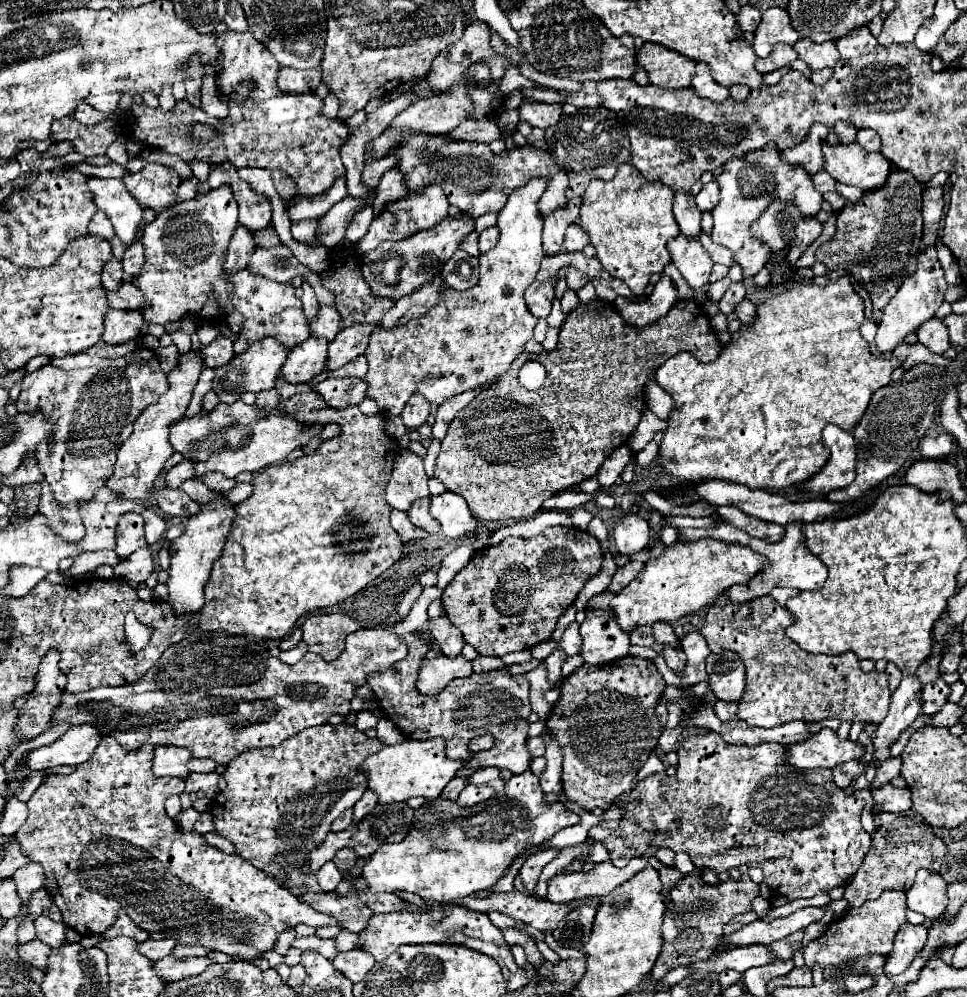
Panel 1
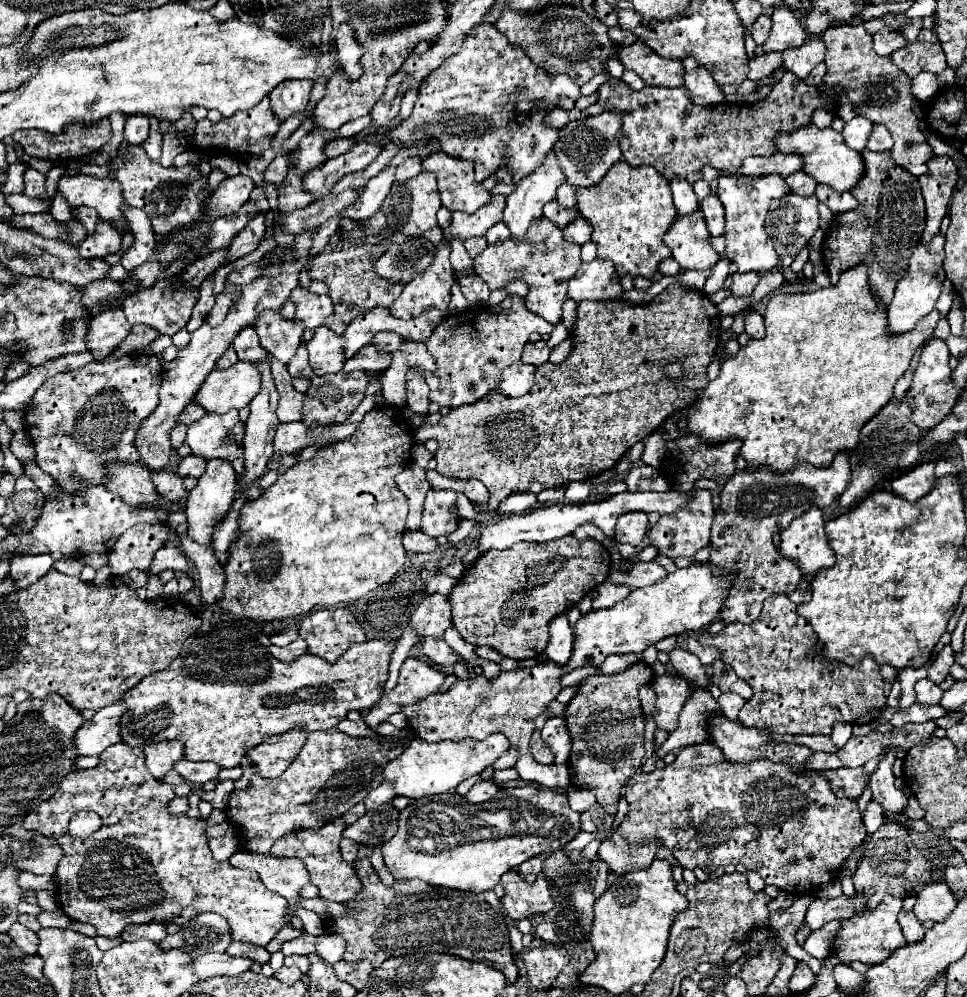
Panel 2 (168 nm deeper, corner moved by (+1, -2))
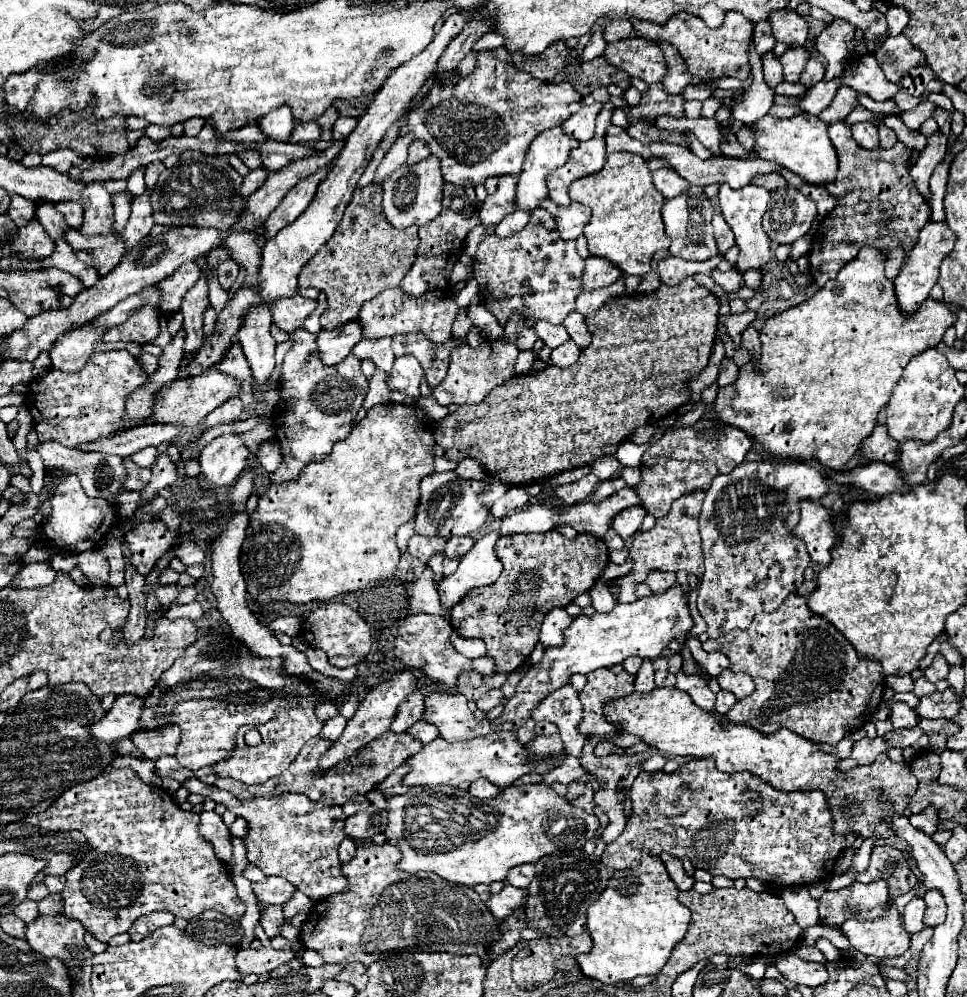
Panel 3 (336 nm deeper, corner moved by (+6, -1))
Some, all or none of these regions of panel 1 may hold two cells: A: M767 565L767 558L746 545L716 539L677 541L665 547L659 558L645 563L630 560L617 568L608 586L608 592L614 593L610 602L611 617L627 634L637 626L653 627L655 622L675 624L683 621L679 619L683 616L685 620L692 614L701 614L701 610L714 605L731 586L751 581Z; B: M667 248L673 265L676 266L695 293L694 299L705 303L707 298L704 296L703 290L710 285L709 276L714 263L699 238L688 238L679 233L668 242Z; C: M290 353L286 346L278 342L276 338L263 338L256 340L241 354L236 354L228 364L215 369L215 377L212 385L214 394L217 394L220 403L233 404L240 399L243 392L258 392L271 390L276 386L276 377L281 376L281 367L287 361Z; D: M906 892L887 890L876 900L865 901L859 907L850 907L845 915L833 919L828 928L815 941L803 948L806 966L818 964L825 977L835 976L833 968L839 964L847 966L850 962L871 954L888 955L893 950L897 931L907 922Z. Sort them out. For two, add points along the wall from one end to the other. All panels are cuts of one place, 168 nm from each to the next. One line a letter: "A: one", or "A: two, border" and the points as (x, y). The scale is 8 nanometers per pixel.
A: two, border (644, 563), (634, 578), (614, 594)
B: one
C: one
D: one

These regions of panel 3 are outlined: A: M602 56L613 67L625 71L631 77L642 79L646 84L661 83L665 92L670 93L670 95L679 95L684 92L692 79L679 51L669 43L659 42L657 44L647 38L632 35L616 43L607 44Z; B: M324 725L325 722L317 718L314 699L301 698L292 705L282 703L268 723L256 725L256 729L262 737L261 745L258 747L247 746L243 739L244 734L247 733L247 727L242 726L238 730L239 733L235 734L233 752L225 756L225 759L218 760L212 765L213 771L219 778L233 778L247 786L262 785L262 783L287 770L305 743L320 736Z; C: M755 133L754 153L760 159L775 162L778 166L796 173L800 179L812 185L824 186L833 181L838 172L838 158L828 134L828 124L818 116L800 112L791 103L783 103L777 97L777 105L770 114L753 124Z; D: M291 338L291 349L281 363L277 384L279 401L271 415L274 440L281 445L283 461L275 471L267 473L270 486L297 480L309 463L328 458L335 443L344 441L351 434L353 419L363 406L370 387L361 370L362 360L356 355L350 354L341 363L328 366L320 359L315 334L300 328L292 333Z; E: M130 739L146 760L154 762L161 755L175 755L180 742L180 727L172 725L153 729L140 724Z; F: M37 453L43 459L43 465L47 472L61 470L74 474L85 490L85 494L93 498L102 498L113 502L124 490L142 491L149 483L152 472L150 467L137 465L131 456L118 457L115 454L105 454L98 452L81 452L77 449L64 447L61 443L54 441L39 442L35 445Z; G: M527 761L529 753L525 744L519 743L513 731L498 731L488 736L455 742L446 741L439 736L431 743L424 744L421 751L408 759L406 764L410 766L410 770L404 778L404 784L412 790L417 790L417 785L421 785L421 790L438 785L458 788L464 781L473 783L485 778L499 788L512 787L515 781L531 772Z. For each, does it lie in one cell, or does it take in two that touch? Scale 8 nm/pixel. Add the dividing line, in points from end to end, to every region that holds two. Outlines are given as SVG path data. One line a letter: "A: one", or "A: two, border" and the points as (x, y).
A: two, border (658, 44), (665, 62), (665, 71), (660, 82)
B: one
C: two, border (799, 111), (787, 117), (769, 114)
D: one
E: one
F: two, border (122, 458), (121, 465), (124, 468), (125, 474), (121, 485), (124, 489)
G: one

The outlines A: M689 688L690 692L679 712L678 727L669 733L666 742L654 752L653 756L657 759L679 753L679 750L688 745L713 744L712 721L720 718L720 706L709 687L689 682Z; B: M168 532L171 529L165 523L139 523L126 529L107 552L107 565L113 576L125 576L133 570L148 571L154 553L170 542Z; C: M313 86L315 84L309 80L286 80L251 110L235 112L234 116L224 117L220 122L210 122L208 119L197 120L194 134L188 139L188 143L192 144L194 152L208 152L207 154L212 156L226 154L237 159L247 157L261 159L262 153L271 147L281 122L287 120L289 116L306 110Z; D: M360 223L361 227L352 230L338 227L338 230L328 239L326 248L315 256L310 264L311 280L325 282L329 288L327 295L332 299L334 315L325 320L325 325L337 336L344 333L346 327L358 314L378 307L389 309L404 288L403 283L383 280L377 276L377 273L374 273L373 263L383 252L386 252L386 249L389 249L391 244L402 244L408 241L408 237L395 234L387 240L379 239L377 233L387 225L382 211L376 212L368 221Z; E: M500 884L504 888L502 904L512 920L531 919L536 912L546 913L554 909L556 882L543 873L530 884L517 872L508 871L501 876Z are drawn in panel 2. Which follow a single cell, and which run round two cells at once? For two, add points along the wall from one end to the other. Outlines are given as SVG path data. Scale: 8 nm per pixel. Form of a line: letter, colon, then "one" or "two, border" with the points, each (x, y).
A: one
B: one
C: two, border (269, 96), (272, 110), (281, 121)
D: one
E: one

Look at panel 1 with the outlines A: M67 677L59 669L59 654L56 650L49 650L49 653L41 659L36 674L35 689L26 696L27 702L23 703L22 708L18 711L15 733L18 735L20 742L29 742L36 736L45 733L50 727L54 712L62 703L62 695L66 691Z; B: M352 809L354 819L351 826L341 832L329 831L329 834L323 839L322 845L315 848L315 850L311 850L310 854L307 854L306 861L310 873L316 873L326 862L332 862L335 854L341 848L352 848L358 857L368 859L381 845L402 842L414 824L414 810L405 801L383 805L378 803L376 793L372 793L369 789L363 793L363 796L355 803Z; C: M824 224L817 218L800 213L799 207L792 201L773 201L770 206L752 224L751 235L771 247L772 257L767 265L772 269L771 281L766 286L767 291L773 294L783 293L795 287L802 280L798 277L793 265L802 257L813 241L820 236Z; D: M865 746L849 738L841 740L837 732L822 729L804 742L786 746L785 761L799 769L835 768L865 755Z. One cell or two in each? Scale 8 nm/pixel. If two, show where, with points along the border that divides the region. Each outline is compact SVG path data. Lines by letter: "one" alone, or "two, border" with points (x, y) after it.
A: one
B: two, border (377, 802), (365, 817), (353, 823)
C: one
D: one

